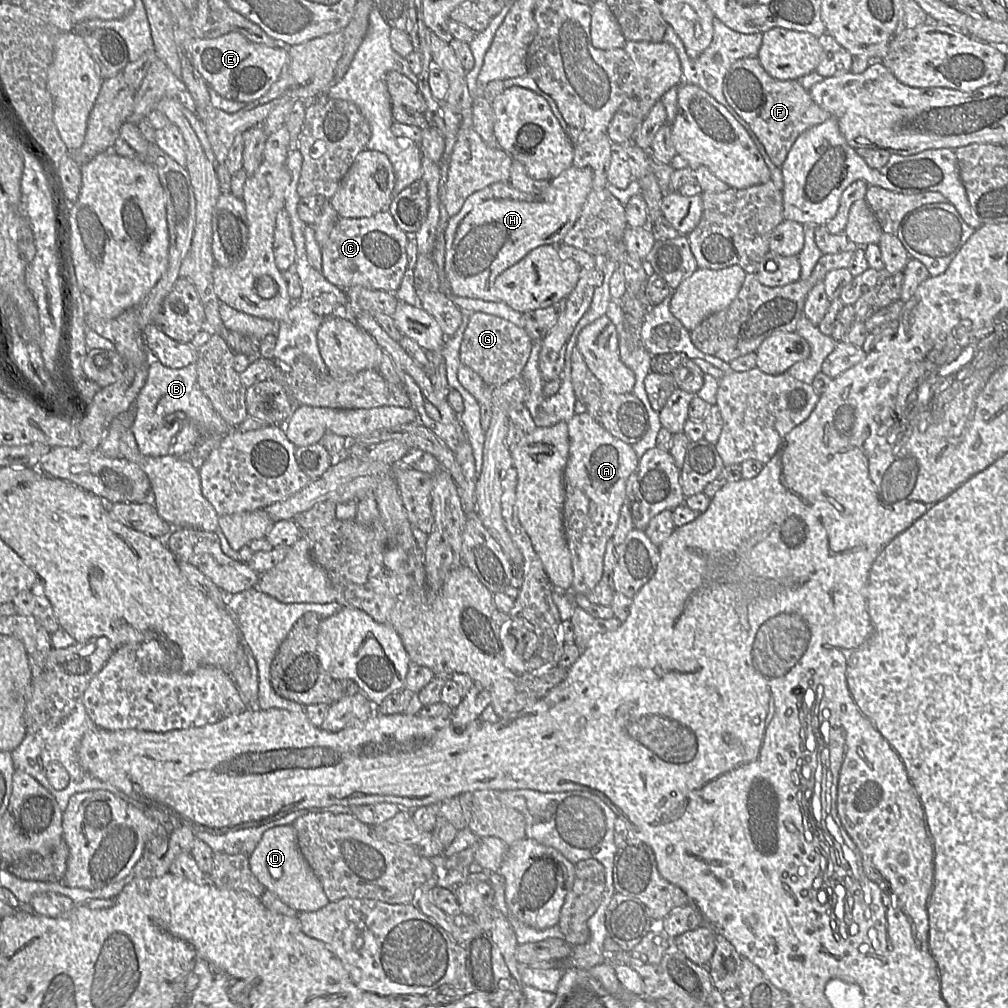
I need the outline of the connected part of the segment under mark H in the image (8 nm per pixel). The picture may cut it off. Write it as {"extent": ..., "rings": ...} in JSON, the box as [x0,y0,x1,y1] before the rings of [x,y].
{"extent":[443,166,593,302],"rings":[[[571,166],[550,181],[548,188],[538,195],[521,192],[513,188],[509,181],[494,183],[471,194],[460,211],[449,219],[443,233],[444,272],[450,293],[458,297],[501,302],[494,284],[497,277],[514,266],[530,251],[541,246],[561,243],[578,219],[582,206],[592,191],[592,181],[593,172],[590,168]]]}

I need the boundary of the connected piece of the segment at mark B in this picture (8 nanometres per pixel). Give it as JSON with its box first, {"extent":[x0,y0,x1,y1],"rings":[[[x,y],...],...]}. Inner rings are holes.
{"extent":[130,358,236,458],"rings":[[[152,358],[148,365],[146,382],[134,406],[135,420],[130,430],[140,452],[147,456],[173,455],[185,458],[204,436],[224,437],[236,429],[216,413],[209,399],[200,390],[197,384],[196,362],[181,369],[172,369]],[[177,412],[183,412],[189,423],[181,423],[180,431],[172,437],[172,423],[169,421],[172,421],[172,416]]]}

